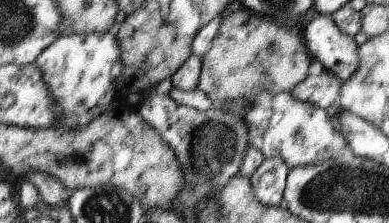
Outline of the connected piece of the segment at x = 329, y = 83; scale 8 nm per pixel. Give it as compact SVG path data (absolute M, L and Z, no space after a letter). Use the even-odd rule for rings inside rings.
M318 68L315 74L306 78L291 92L294 98L327 110L340 95L341 86L340 78L332 70Z

